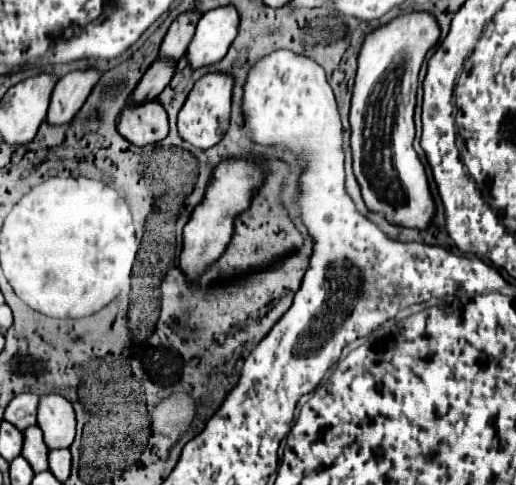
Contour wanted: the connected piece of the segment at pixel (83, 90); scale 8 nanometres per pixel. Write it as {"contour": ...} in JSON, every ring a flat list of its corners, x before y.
{"contour":[[73,71,65,75,61,81,57,81,49,103,47,123,49,125,71,123,71,119,81,109,97,81,99,81,97,71]]}

